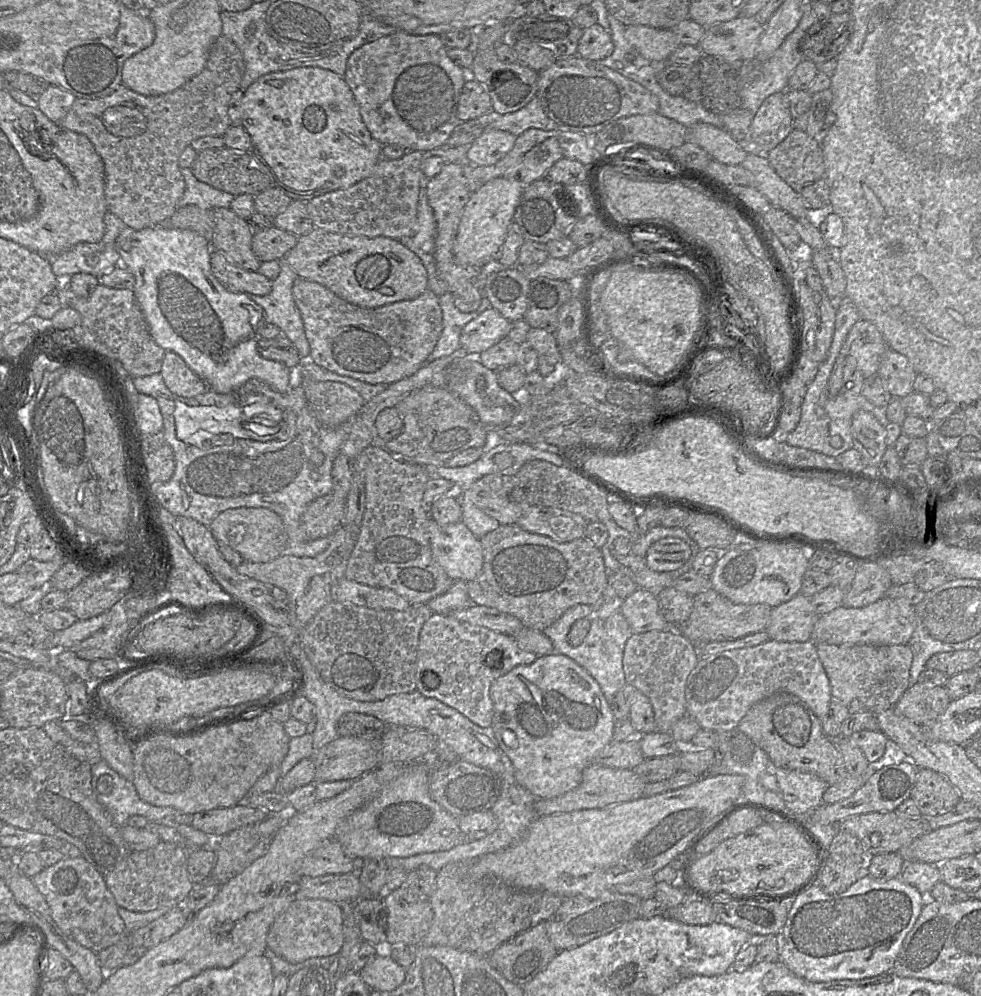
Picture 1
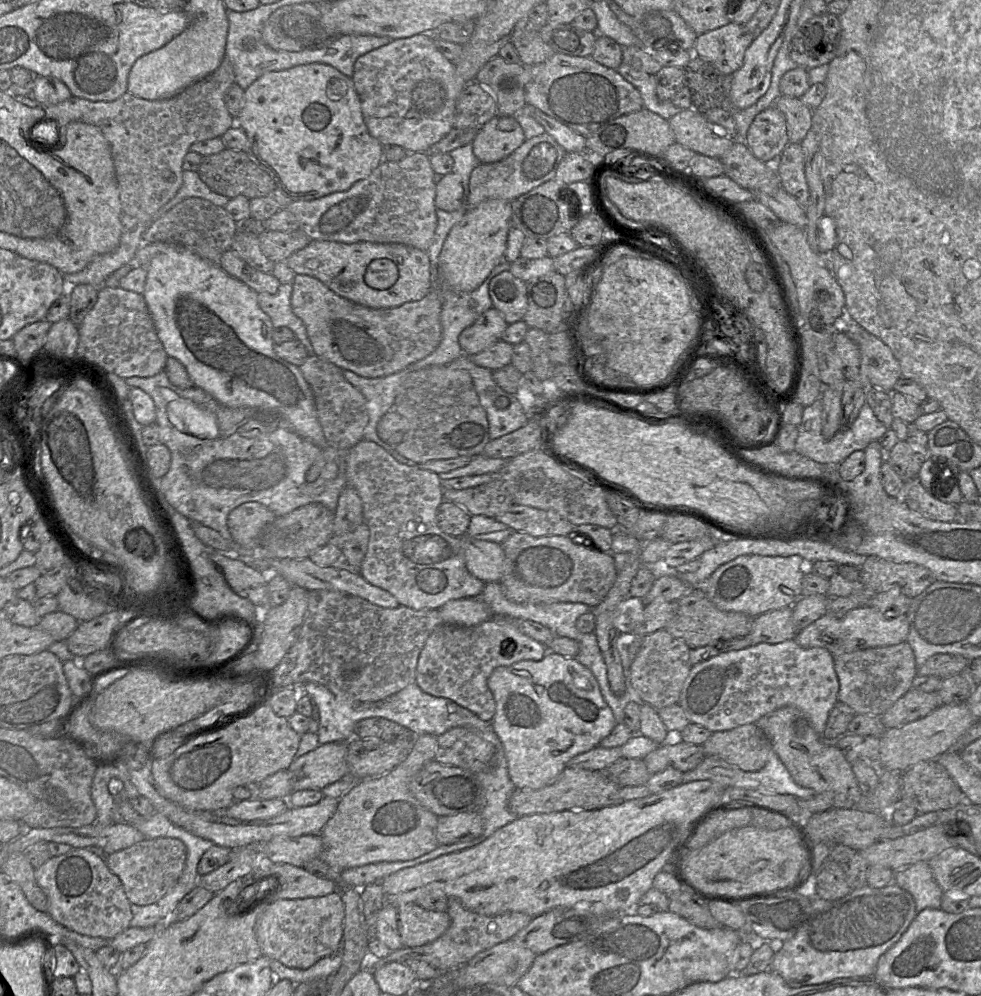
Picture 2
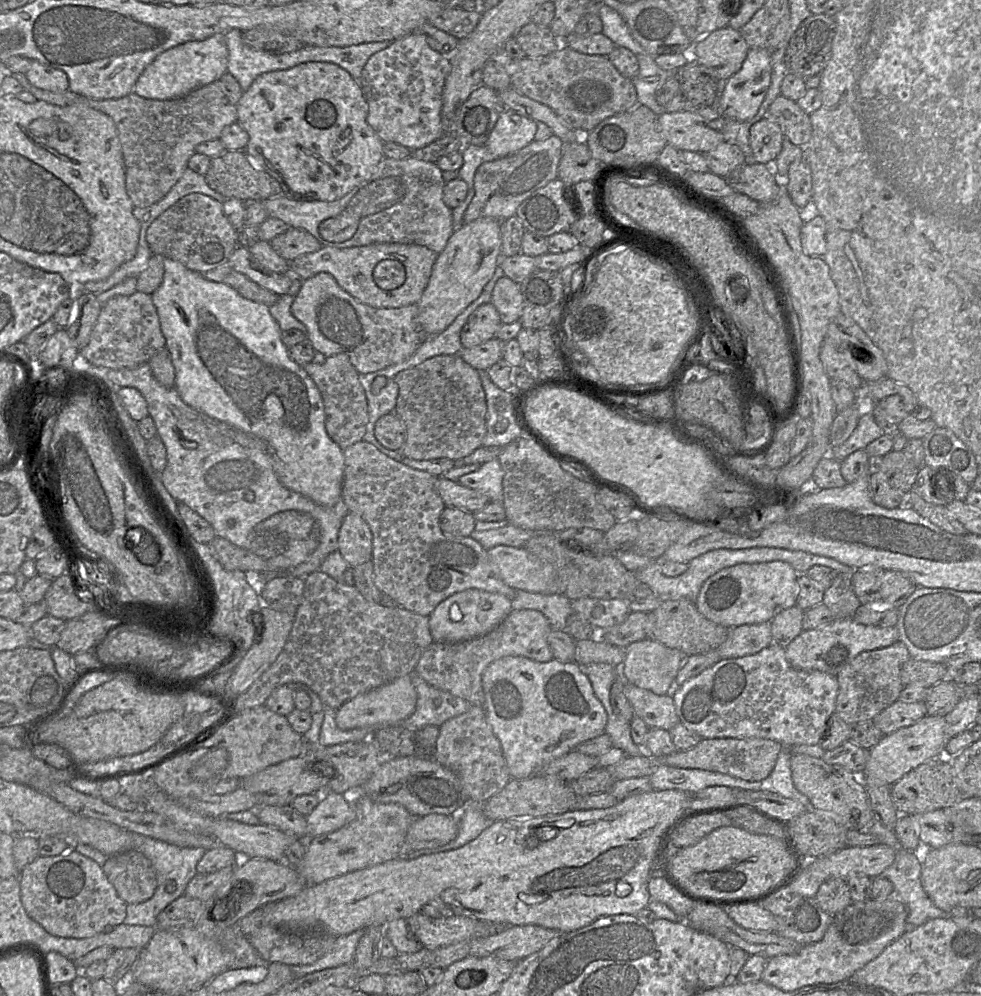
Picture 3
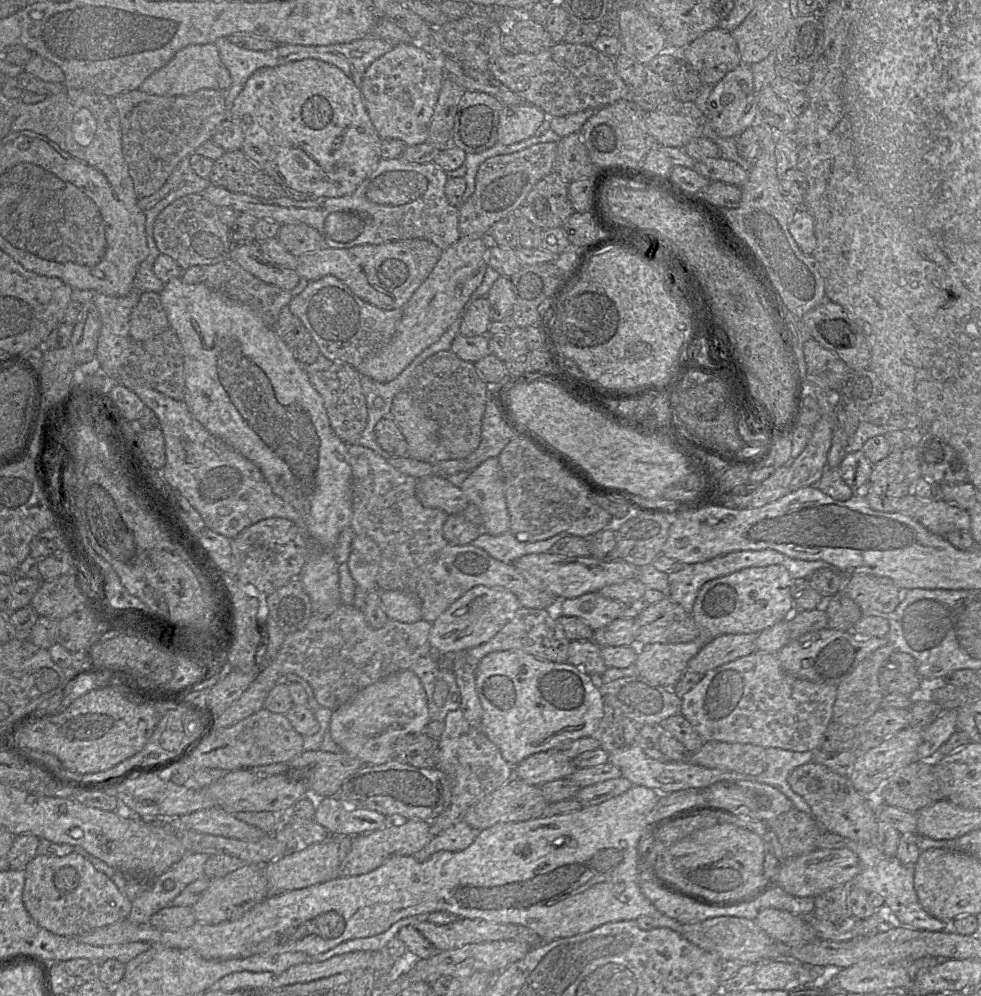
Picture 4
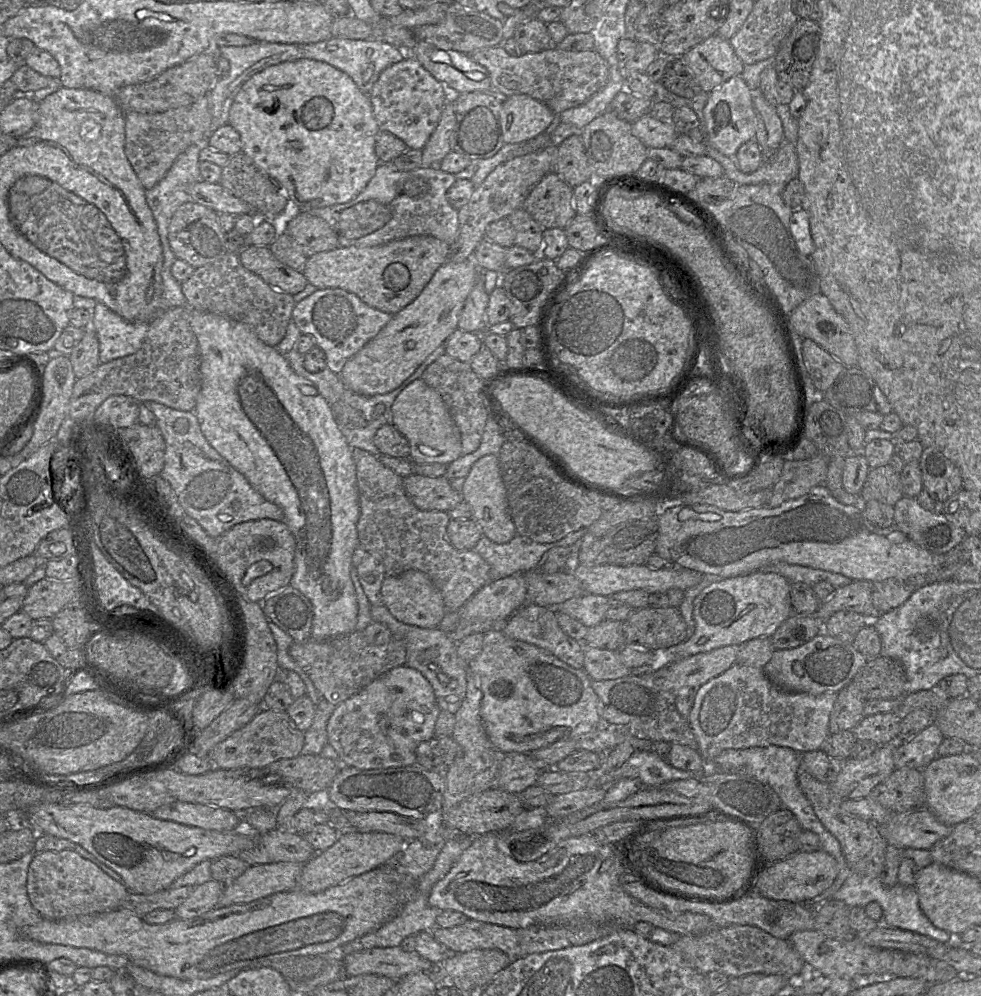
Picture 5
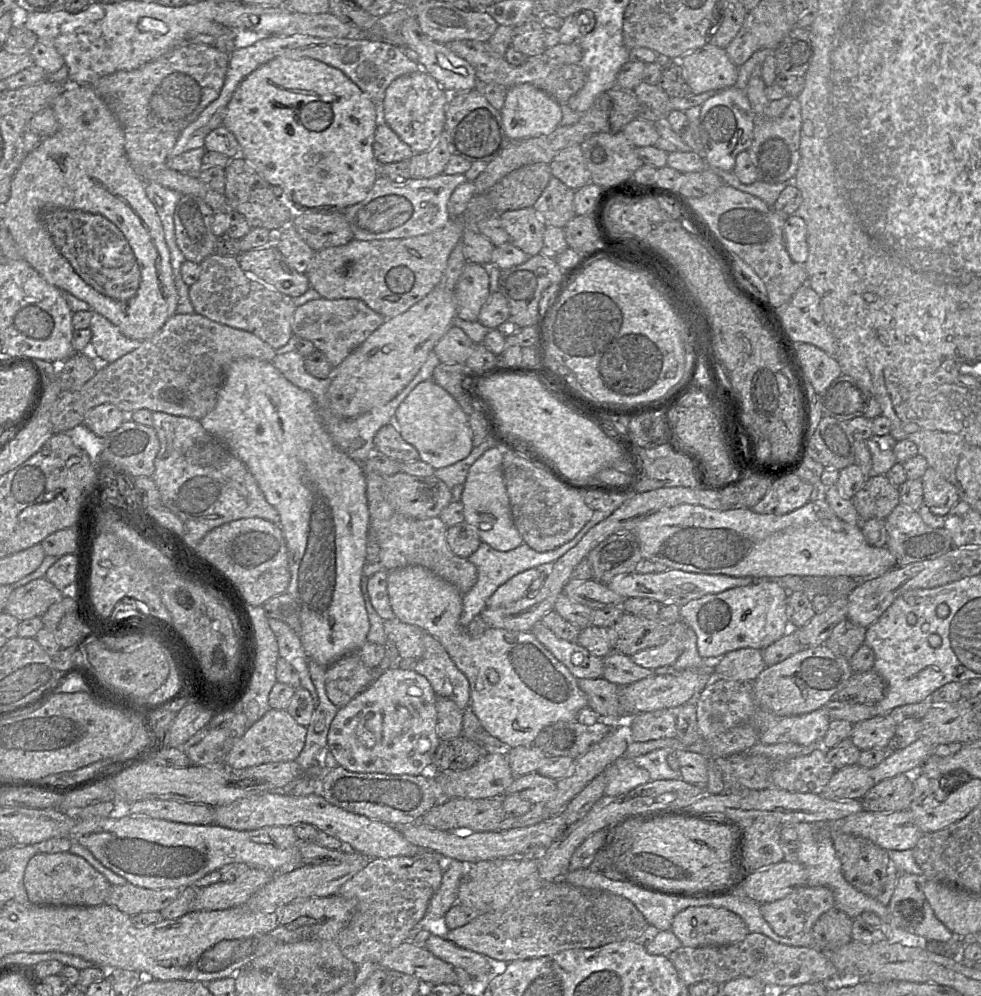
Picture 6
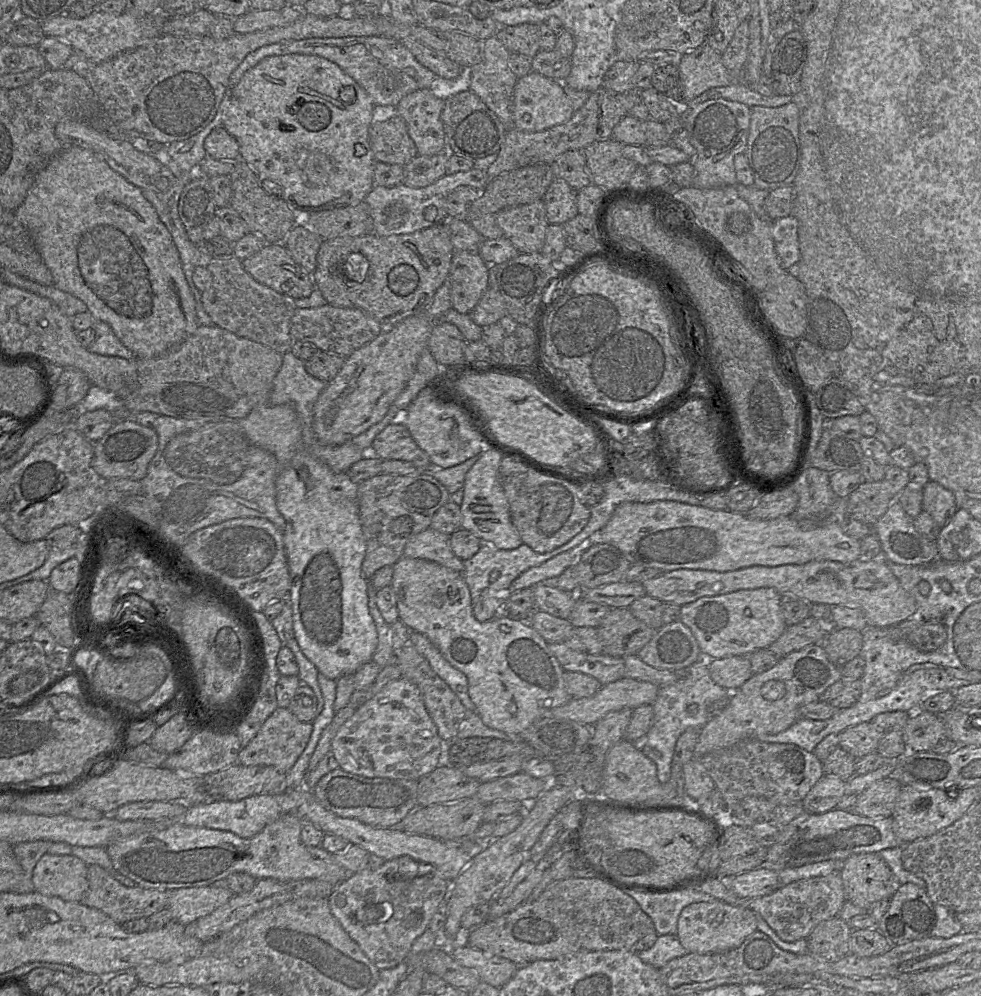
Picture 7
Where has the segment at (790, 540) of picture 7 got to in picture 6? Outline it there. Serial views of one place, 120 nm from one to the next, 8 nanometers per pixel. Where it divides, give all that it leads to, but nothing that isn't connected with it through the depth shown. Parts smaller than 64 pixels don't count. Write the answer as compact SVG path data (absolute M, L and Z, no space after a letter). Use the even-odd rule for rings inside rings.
M825 499L810 500L784 515L758 514L747 507L719 511L681 504L648 515L633 530L640 543L642 558L662 564L669 570L755 579L780 579L784 576L871 578L881 576L897 565L895 556L886 546L871 546L863 535L861 524L841 520ZM531 568L513 576L488 599L487 608L503 607L522 599L529 593L530 585L540 574L541 568Z

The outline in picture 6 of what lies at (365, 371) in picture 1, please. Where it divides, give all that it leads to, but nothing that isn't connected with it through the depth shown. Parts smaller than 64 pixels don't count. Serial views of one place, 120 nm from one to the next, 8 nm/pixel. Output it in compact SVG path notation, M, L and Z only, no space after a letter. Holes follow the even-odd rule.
M319 298L296 307L292 318L292 332L299 338L311 341L323 352L334 368L361 345L386 318L371 309L364 301L355 298L329 300Z

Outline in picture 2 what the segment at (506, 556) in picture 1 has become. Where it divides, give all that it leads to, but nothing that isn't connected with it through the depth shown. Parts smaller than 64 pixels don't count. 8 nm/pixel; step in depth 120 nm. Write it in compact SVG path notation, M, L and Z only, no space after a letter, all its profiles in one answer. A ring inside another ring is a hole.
M517 531L501 545L505 559L499 583L505 596L516 603L580 602L594 608L606 597L617 577L609 552L577 544L569 535L536 537Z

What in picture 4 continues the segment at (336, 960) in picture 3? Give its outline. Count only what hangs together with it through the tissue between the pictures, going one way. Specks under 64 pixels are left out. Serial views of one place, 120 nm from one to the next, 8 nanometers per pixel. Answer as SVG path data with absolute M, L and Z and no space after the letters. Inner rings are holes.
M415 915L401 919L381 934L347 940L326 952L310 956L310 962L319 963L338 955L356 951L381 951L386 947L390 940L397 937L397 934L402 927L408 925L414 926L422 920L427 920L427 915Z

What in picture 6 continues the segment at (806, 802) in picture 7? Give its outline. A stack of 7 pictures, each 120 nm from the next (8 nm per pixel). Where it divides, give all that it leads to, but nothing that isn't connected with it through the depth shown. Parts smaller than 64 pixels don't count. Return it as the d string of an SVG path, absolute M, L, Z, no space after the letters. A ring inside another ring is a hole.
M851 765L836 770L819 795L832 801L861 800L874 785L870 769Z

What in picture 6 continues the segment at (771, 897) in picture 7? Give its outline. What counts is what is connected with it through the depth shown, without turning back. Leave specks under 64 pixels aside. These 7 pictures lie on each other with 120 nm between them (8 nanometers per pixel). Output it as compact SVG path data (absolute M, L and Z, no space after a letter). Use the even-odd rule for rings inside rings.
M802 886L782 899L760 904L760 911L771 929L781 937L811 931L813 924L834 907L834 895L825 886Z

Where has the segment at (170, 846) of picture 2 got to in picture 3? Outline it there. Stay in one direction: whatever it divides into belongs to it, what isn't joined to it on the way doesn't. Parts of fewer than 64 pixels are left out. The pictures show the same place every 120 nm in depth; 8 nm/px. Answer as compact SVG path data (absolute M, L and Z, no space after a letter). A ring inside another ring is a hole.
M137 850L109 856L102 870L118 896L127 904L150 899L157 888L153 864Z

